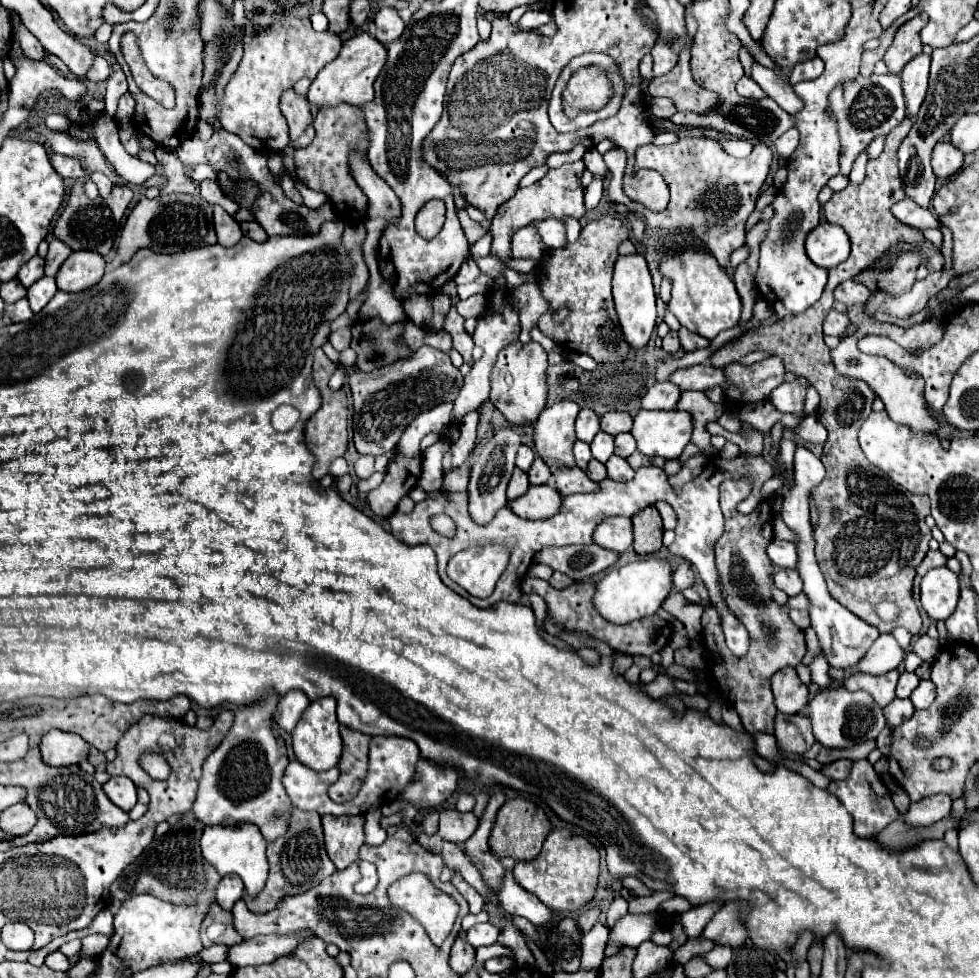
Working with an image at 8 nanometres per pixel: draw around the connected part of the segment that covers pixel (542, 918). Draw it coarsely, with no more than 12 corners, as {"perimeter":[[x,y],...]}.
{"perimeter":[[500,881],[498,901],[506,913],[534,925],[550,921],[550,909],[514,881]]}

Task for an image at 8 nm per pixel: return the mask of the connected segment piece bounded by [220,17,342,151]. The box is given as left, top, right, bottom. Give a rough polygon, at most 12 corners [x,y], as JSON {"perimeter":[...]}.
{"perimeter":[[310,19],[246,39],[220,125],[258,149],[290,143],[280,95],[342,47]]}

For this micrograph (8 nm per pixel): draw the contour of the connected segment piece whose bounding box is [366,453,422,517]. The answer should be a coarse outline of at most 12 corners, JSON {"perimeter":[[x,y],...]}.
{"perimeter":[[396,453],[368,493],[378,517],[396,511],[420,479],[422,455]]}

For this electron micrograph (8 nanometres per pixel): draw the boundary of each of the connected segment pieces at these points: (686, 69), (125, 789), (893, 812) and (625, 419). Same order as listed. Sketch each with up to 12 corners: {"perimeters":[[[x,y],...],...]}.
{"perimeters":[[[682,51],[668,75],[650,81],[652,97],[668,97],[678,111],[702,113],[718,97],[690,77]],[[110,777],[104,793],[124,811],[136,805],[136,785]],[[868,759],[826,791],[874,837],[900,815]],[[624,411],[600,417],[600,427],[616,437],[632,429],[632,417]]]}

